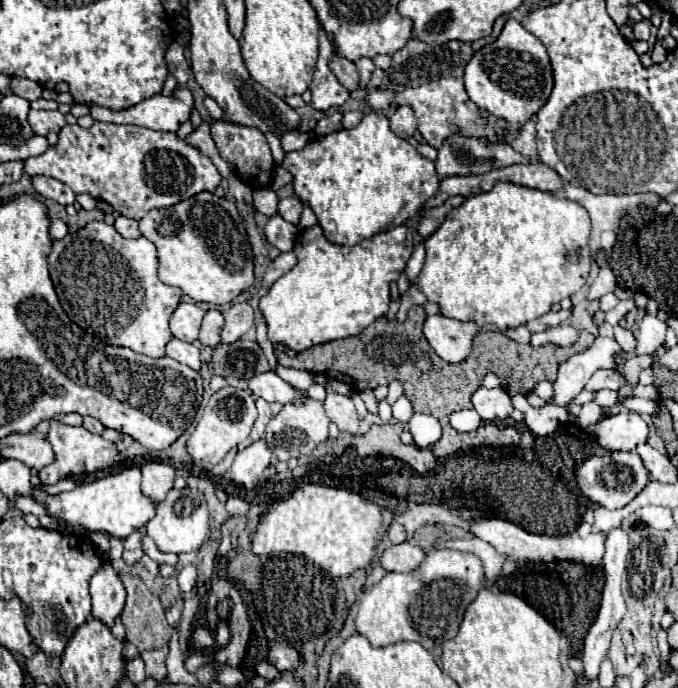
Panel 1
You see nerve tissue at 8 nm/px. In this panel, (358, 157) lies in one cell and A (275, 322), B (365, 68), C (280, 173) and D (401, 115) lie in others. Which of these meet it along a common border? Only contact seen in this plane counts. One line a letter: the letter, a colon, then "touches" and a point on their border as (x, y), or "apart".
A: touches (356, 243)
B: apart
C: touches (288, 171)
D: touches (393, 131)

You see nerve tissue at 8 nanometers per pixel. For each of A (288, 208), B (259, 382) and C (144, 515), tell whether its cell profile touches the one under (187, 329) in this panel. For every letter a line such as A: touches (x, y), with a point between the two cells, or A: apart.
A: apart
B: apart
C: apart

